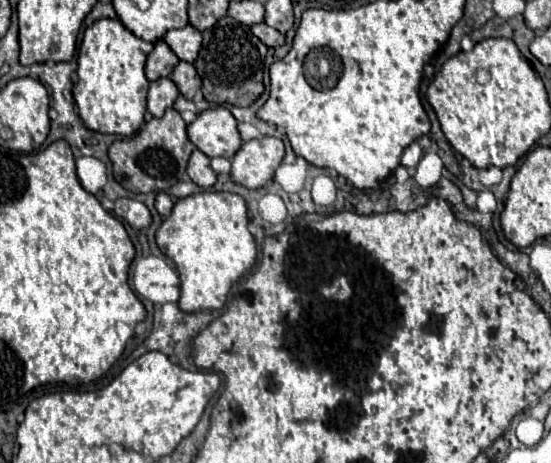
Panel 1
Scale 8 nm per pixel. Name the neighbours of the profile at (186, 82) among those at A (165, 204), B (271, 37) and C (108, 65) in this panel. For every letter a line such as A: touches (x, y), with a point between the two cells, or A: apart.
A: apart
B: apart
C: apart

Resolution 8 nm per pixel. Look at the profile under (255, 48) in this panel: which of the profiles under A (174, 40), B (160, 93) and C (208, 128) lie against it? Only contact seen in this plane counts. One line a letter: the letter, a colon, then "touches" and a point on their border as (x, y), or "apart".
A: touches (201, 46)
B: apart
C: touches (218, 104)

